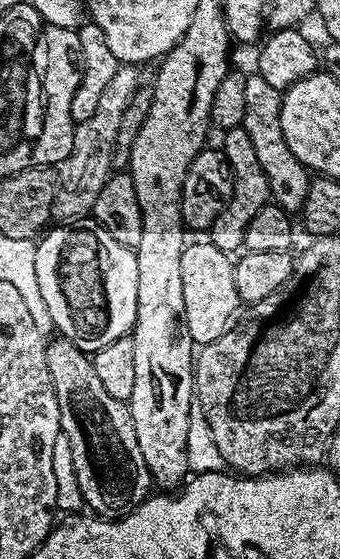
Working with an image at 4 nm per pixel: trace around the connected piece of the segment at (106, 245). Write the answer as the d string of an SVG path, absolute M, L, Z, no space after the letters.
M75 220L70 224L59 224L63 226L52 225L38 239L36 248L36 272L38 287L41 288L42 299L45 300L45 305L49 308L54 329L58 332L60 330L63 333L60 335L66 341L72 342L78 350L94 352L105 348L109 344L113 344L113 340L121 340L122 338L128 337L135 328L135 321L137 320L137 256L132 247L126 246L125 244L117 244L117 240L113 240L113 236L109 236L109 232L105 232L105 228L101 228L98 222L94 220L88 220L88 222L83 221L87 220Z

